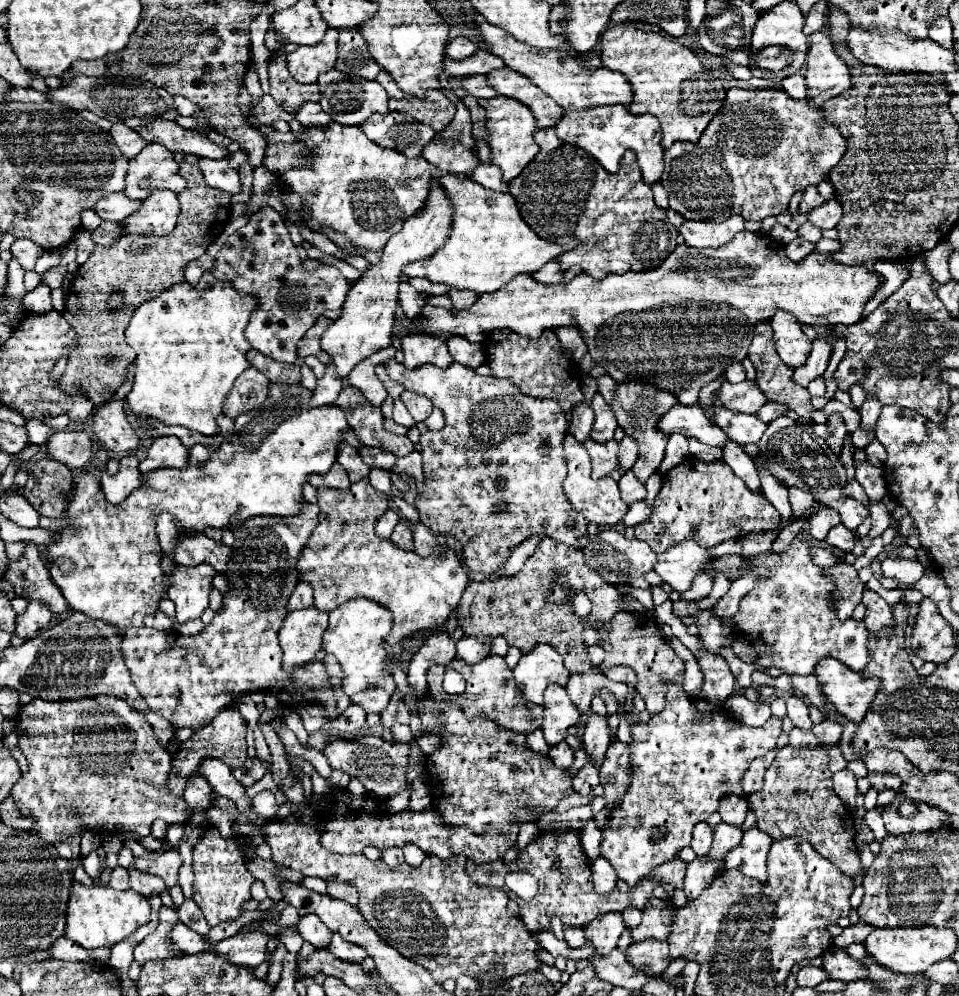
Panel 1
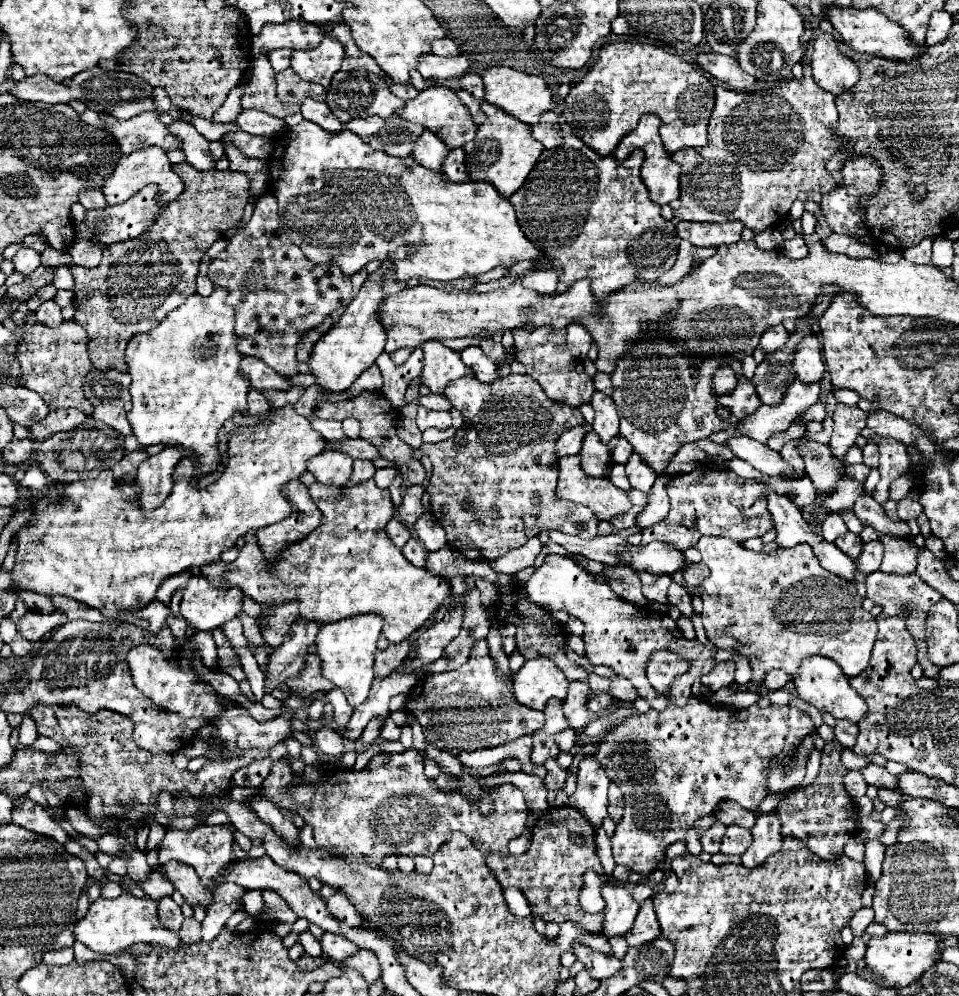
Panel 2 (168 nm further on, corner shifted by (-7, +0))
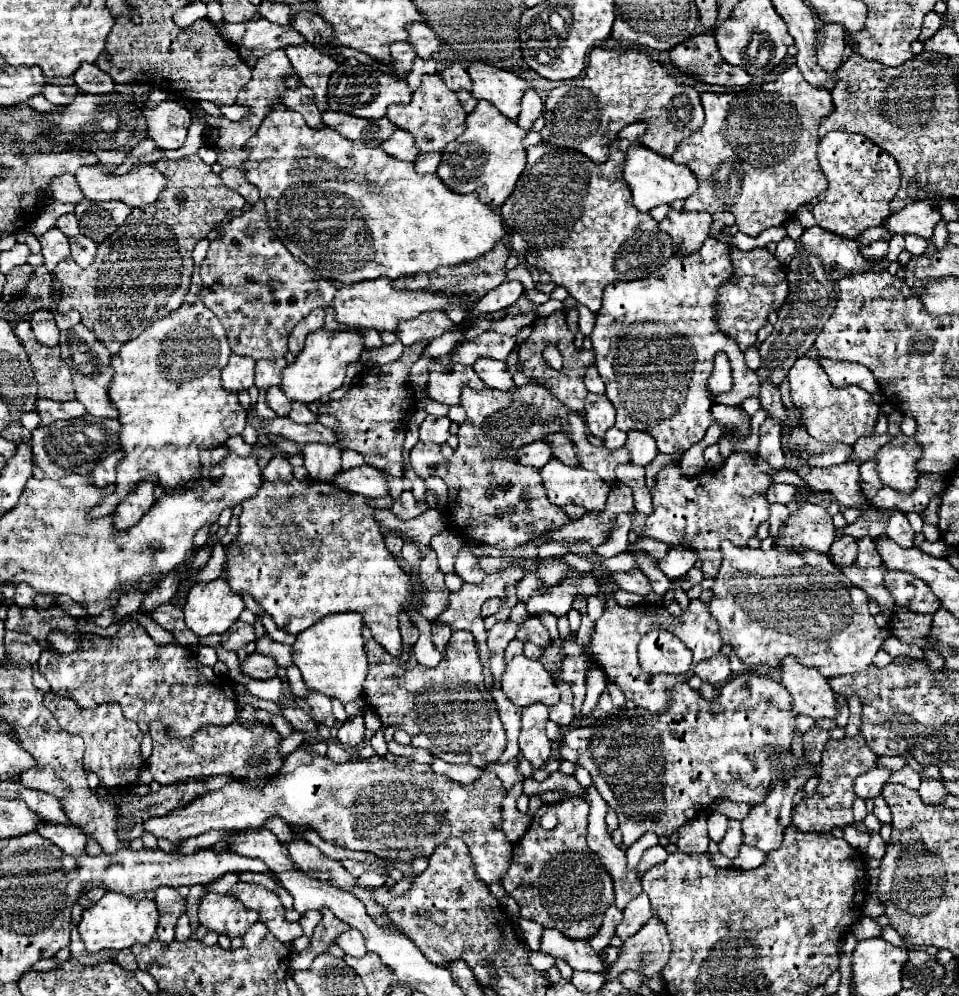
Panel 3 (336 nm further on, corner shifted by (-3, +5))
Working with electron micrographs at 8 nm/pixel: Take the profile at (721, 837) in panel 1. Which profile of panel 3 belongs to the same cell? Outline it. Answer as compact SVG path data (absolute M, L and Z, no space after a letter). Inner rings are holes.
M730 820L724 840L720 842L720 852L724 856L734 859L734 856L738 854L738 850L740 850L740 844L742 844L742 828L740 828L740 822L738 820Z

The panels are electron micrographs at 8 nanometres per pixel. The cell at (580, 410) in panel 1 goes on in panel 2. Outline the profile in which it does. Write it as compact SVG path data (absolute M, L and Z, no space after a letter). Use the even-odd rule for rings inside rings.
M582 425L582 427L572 427L566 433L562 433L556 441L556 457L570 457L570 455L578 455L580 451L580 443L584 439L584 431L588 431L590 425Z

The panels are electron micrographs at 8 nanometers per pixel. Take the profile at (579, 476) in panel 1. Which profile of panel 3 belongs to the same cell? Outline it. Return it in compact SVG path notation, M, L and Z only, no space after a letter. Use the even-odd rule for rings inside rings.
M552 458L542 470L548 500L558 506L576 504L590 510L604 510L610 484L600 480L596 472L588 472L582 466L566 466Z

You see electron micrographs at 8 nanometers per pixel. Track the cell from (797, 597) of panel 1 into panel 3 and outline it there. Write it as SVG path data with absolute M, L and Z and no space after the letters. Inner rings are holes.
M724 540L722 546L720 546L720 552L722 552L722 564L720 564L720 572L718 576L714 578L714 586L712 586L712 600L708 602L708 610L712 614L712 618L716 618L718 626L720 626L720 636L722 636L722 642L724 644L730 644L734 654L748 666L754 666L754 664L768 664L768 666L774 666L778 668L780 662L786 658L786 656L796 656L798 662L806 664L806 666L816 666L826 678L832 678L832 676L842 676L842 674L858 674L858 672L864 672L872 666L872 658L876 656L876 652L880 650L882 642L884 642L884 634L880 632L880 628L876 626L872 614L868 612L868 596L864 594L864 590L852 586L846 576L840 572L840 568L830 562L828 554L820 554L820 552L814 552L814 550L806 550L806 552L796 552L796 550L784 550L780 546L772 546L770 550L762 550L762 548L740 548L740 546L734 546L732 542Z

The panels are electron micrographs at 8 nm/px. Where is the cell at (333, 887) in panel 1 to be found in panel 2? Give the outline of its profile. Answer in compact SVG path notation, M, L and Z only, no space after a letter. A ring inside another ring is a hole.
M338 891L330 899L326 899L326 907L334 919L338 919L350 927L360 925L360 915L358 915L356 907L348 901L348 897L342 891Z

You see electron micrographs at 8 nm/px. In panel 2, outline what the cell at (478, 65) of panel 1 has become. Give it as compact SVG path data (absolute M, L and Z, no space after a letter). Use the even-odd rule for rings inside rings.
M428 53L428 55L422 55L420 63L418 63L418 71L424 79L436 77L440 81L460 77L468 69L470 69L470 61L466 59L466 55L456 55L452 59L444 59L444 57L436 57L436 55Z

